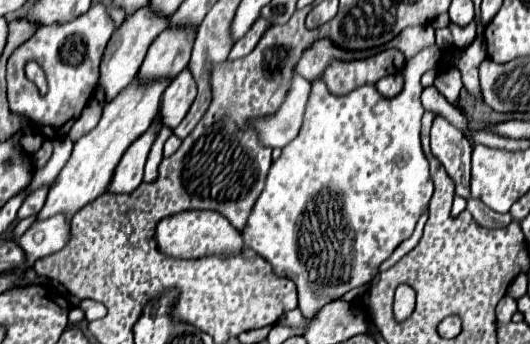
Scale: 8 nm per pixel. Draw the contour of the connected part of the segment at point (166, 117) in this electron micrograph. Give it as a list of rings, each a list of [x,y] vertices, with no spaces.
[[[187,69],[181,71],[161,97],[161,105],[159,105],[161,125],[175,129],[183,121],[185,113],[189,111],[189,105],[193,103],[195,93],[197,93],[197,87],[191,73]]]

